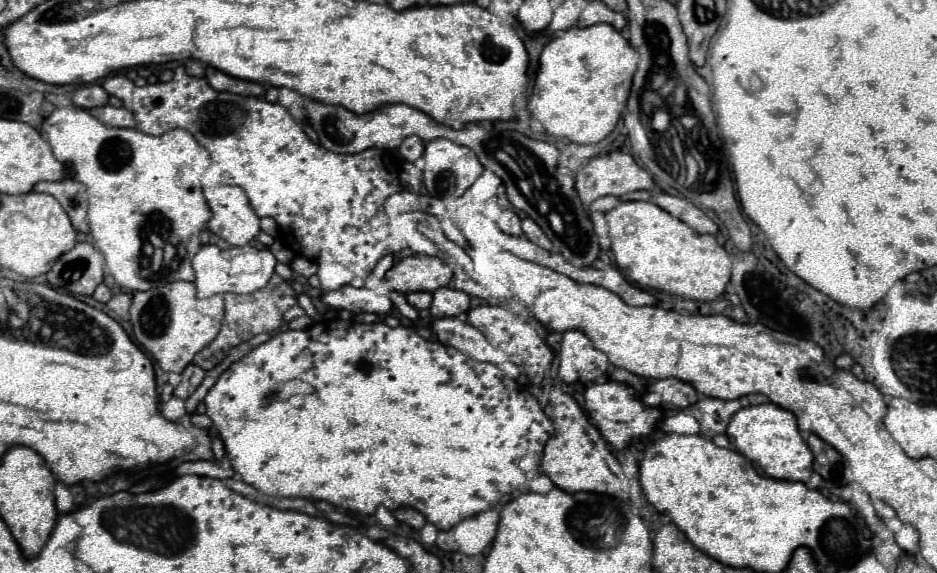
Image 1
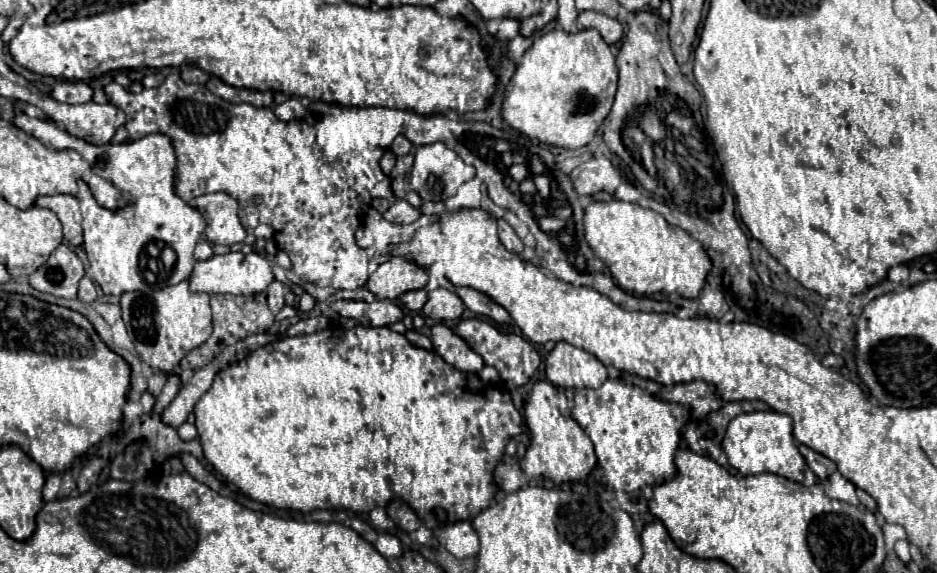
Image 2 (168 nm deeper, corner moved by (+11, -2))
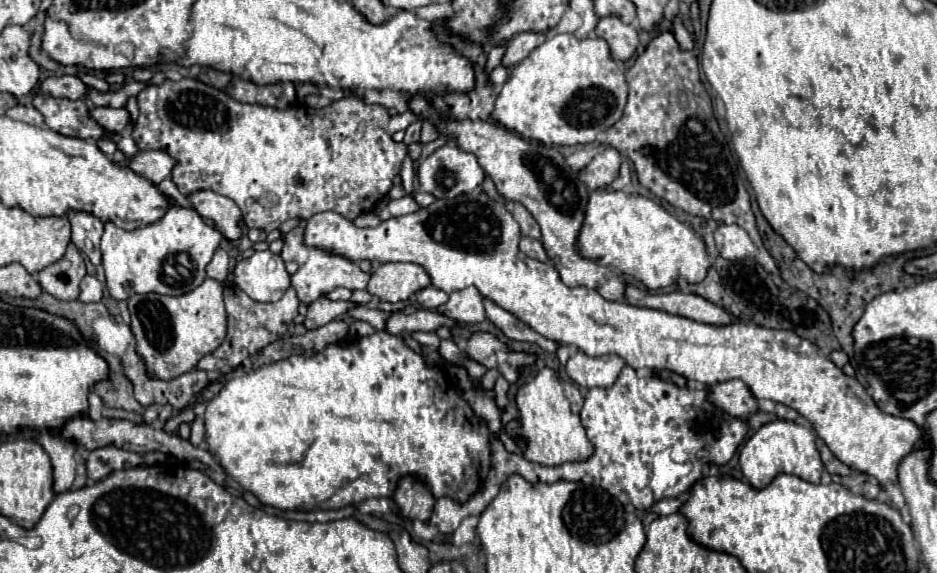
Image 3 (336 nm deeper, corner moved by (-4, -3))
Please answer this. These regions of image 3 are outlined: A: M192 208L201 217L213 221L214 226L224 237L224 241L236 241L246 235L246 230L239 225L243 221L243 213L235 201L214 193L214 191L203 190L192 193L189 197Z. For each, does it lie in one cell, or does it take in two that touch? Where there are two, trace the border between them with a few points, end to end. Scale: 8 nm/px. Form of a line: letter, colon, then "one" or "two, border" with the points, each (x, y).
A: one

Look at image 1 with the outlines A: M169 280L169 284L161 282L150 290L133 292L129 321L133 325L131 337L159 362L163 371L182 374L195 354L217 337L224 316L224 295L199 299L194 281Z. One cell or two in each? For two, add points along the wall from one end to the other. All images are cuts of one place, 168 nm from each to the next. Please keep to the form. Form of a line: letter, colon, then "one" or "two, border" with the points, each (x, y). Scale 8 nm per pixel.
A: one

